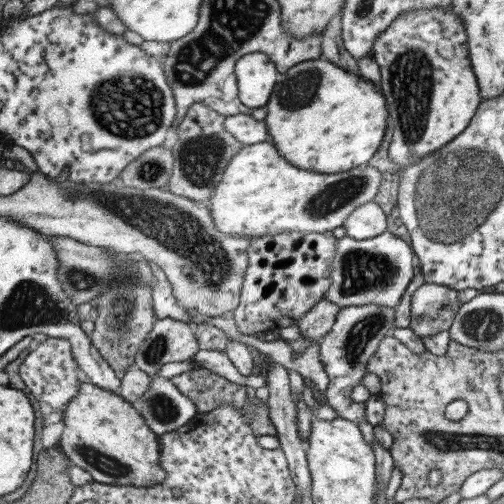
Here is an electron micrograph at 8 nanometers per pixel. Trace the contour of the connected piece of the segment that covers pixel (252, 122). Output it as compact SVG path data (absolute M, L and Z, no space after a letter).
M238 113L226 116L224 127L246 146L272 140L270 133L268 133L268 127L266 127L266 121L257 120L252 115Z

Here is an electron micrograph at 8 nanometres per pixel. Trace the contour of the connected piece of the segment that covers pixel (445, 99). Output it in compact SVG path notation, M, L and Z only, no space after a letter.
M432 7L430 9L422 8L402 13L398 18L394 19L390 26L383 33L380 33L374 41L374 48L372 52L372 58L377 62L379 71L381 74L378 86L380 91L384 93L386 102L388 102L388 110L390 110L390 128L392 128L392 140L387 137L385 147L388 148L388 155L392 159L392 163L396 165L396 170L404 169L406 165L410 165L412 161L424 155L428 155L436 151L436 149L442 148L446 143L456 138L467 126L470 124L472 117L476 114L478 105L481 104L483 98L480 97L480 86L476 79L476 73L472 69L470 64L470 51L468 50L468 35L466 35L466 27L464 27L464 21L462 17L452 11L450 7Z

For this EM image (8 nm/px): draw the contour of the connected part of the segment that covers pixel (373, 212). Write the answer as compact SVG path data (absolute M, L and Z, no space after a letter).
M373 200L358 206L348 218L344 220L343 227L346 236L356 240L368 240L388 231L386 213Z

